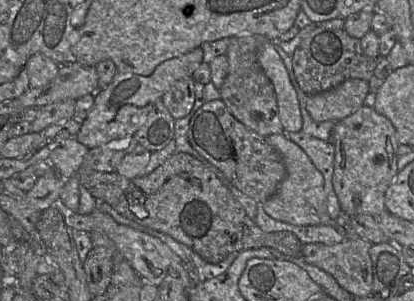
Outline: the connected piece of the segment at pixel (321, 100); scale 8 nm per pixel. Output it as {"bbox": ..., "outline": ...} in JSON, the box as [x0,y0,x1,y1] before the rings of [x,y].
{"bbox":[306,79,368,122],"outline":[[[347,79],[333,89],[309,96],[306,110],[315,122],[340,121],[361,108],[368,94],[367,81]]]}

